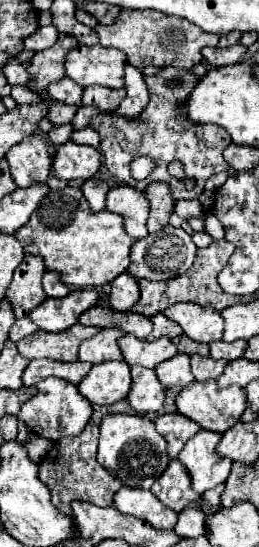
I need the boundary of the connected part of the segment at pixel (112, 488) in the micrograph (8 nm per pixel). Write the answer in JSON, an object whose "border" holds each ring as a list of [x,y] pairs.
{"border":[[[88,423],[82,435],[54,441],[52,449],[40,463],[40,481],[52,491],[52,503],[60,513],[68,515],[72,521],[74,521],[70,511],[72,501],[88,501],[98,503],[98,507],[110,507],[114,493],[122,487],[122,483],[116,477],[112,477],[106,469],[100,467],[100,463],[96,461],[96,451],[98,451],[98,425]]]}

